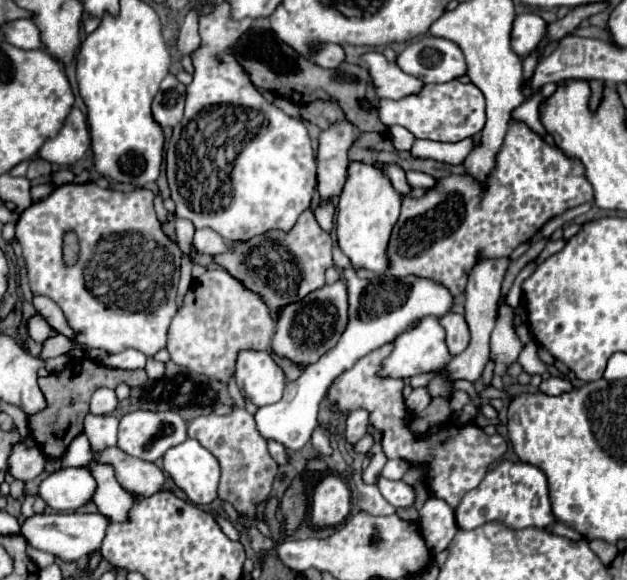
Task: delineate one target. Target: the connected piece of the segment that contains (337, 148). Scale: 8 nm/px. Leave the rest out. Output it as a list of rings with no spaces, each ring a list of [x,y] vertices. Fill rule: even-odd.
[[[347,119],[337,121],[319,133],[317,145],[317,185],[321,199],[339,195],[347,181],[349,149],[357,137],[357,129]]]

